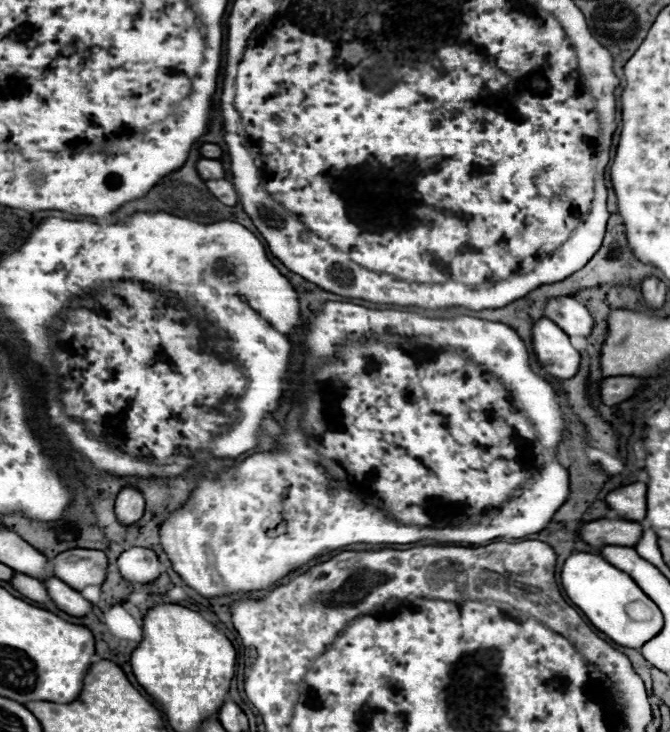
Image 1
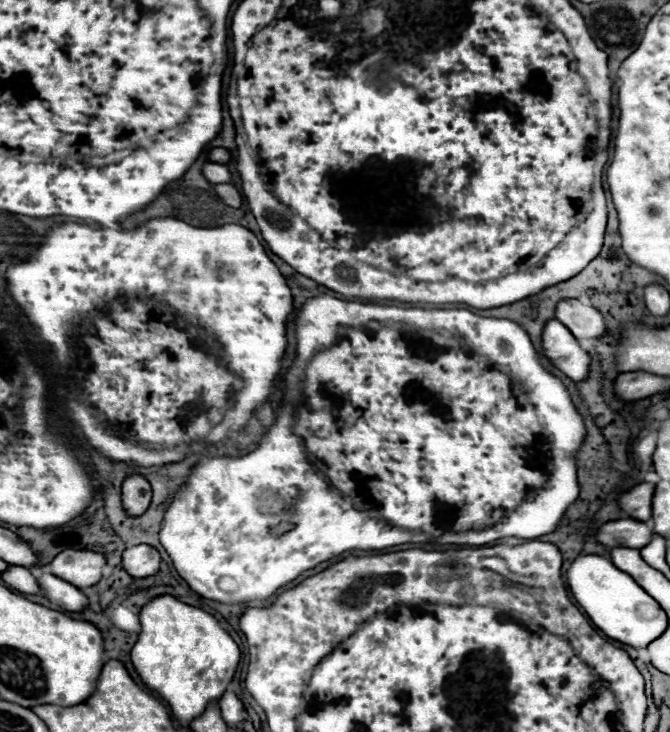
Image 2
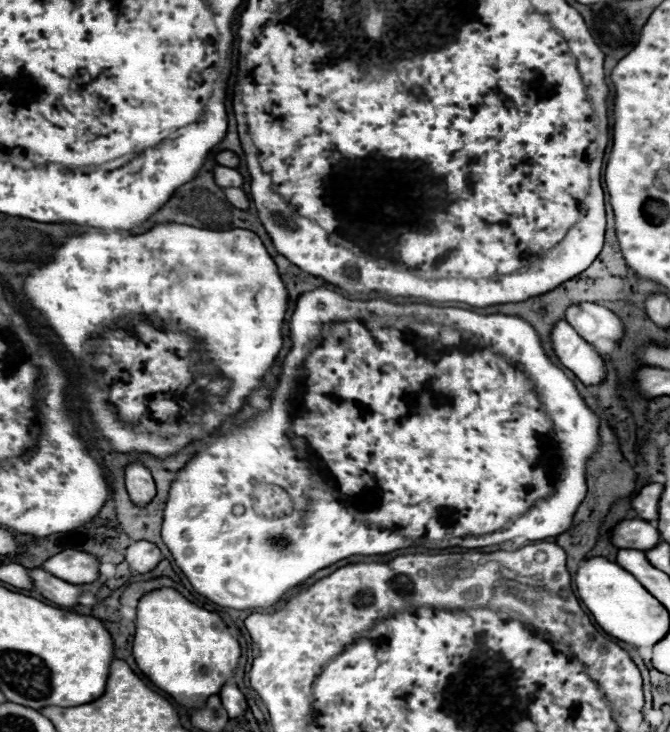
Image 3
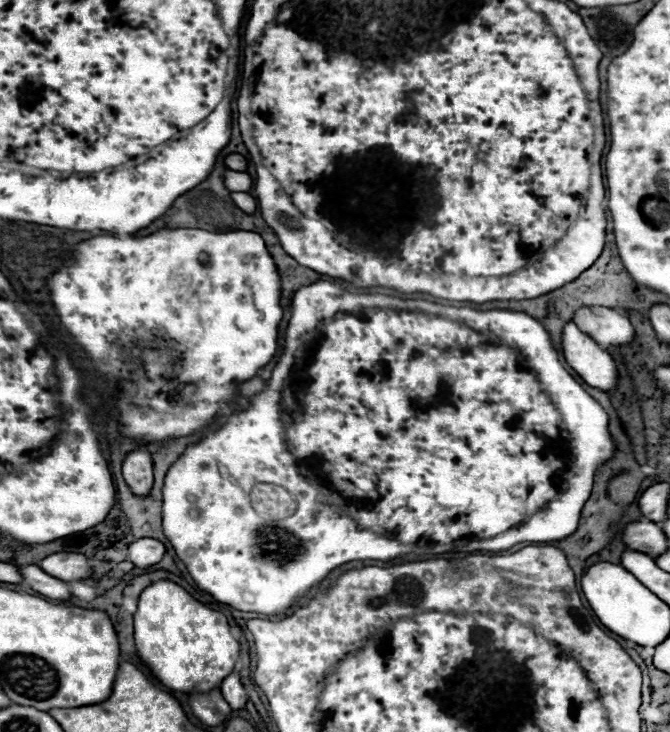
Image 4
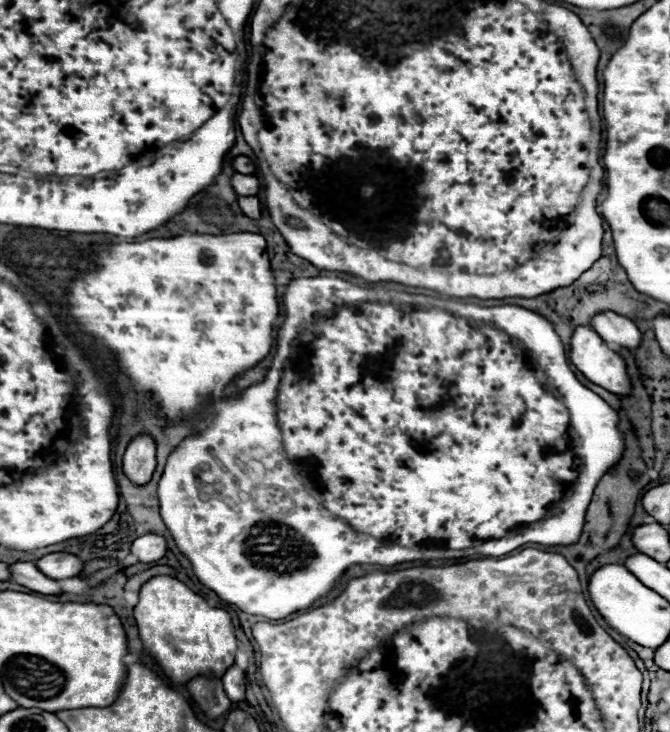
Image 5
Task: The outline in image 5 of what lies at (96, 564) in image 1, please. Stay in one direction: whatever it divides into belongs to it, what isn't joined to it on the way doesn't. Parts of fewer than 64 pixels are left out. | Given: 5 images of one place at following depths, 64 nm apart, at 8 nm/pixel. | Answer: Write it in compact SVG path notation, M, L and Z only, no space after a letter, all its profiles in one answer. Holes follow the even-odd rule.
M54 552L54 554L46 554L40 560L34 562L36 568L46 574L48 578L54 580L64 580L64 578L72 578L78 576L82 572L82 560L78 556L72 554L64 554L64 552Z

